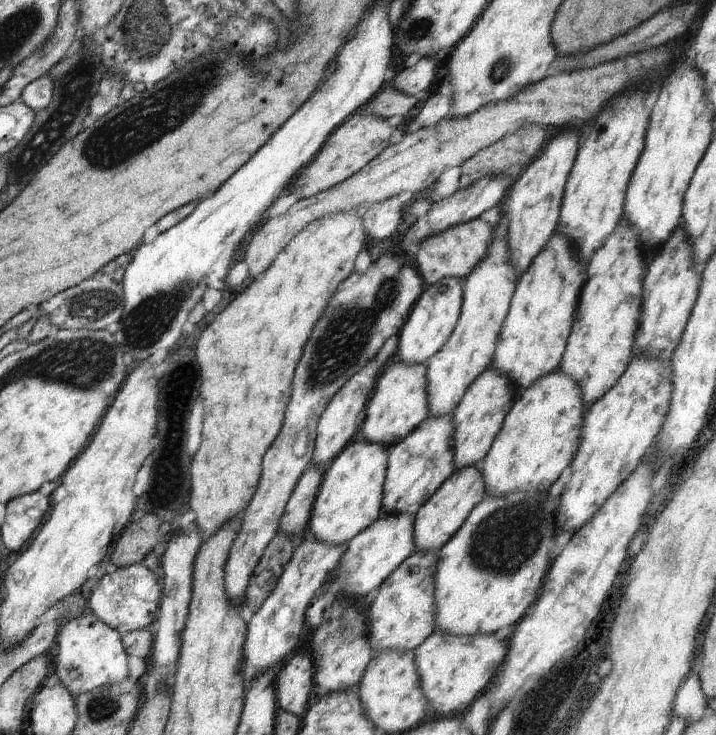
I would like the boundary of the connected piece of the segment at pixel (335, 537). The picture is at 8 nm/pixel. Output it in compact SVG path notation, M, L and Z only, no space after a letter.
M357 436L329 465L315 500L308 533L333 546L347 545L386 512L383 505L390 452L384 444L375 444Z

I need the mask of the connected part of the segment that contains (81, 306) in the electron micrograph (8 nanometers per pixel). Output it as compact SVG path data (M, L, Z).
M123 254L120 258L107 264L93 278L81 282L74 288L69 288L39 306L39 317L49 318L58 329L89 329L106 330L111 324L123 319L125 312L124 278L127 268L131 265L133 255Z

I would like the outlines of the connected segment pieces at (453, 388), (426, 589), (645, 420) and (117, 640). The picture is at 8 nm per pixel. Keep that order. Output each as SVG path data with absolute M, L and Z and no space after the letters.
M493 234L485 256L463 280L467 282L467 298L462 298L463 318L459 318L454 334L446 346L427 362L430 417L451 416L457 410L471 382L490 367L502 323L510 309L518 276L507 256L506 236Z
M415 552L379 589L376 599L368 608L367 622L371 628L371 644L375 650L403 650L414 652L430 638L437 629L437 606L435 606L435 574L439 565L437 552Z
M633 353L618 382L599 400L584 411L579 442L569 468L570 479L557 497L554 524L559 530L579 530L603 502L617 490L617 486L641 464L654 445L669 409L671 396L671 364L669 360L645 358Z
M92 613L63 624L56 644L59 650L53 662L53 672L75 698L109 684L127 682L130 655L123 645L122 635L97 615Z

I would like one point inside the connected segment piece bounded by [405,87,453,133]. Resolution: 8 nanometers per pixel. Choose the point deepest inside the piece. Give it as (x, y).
(437, 107)

